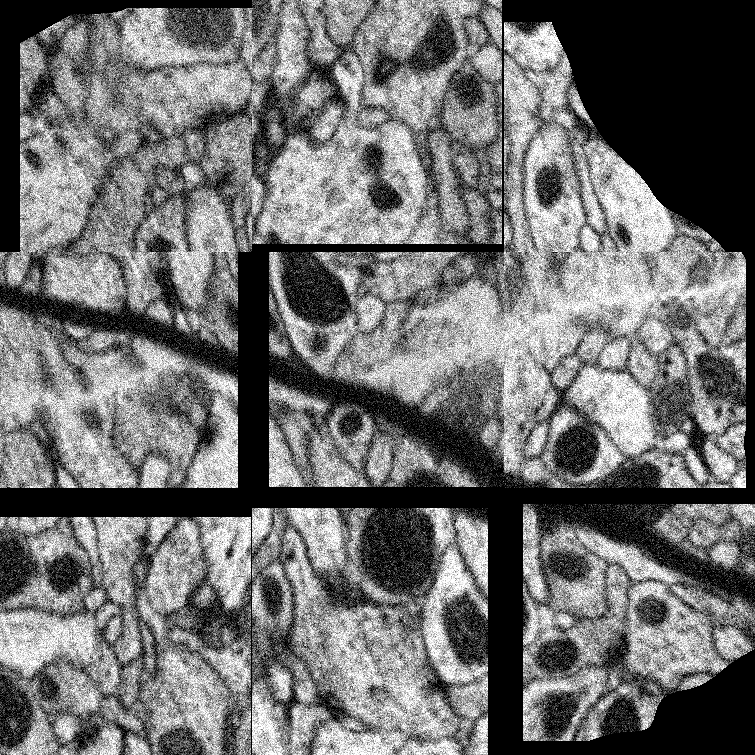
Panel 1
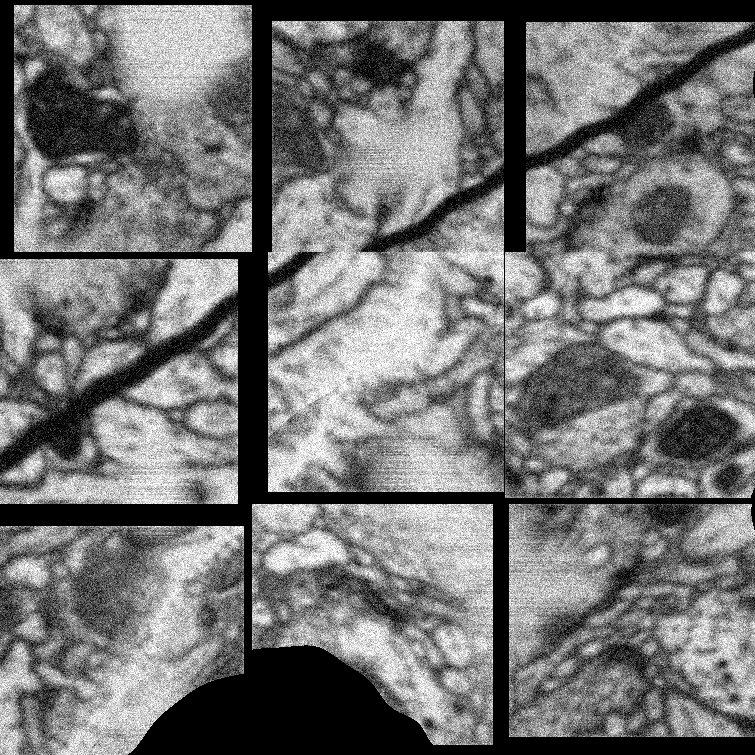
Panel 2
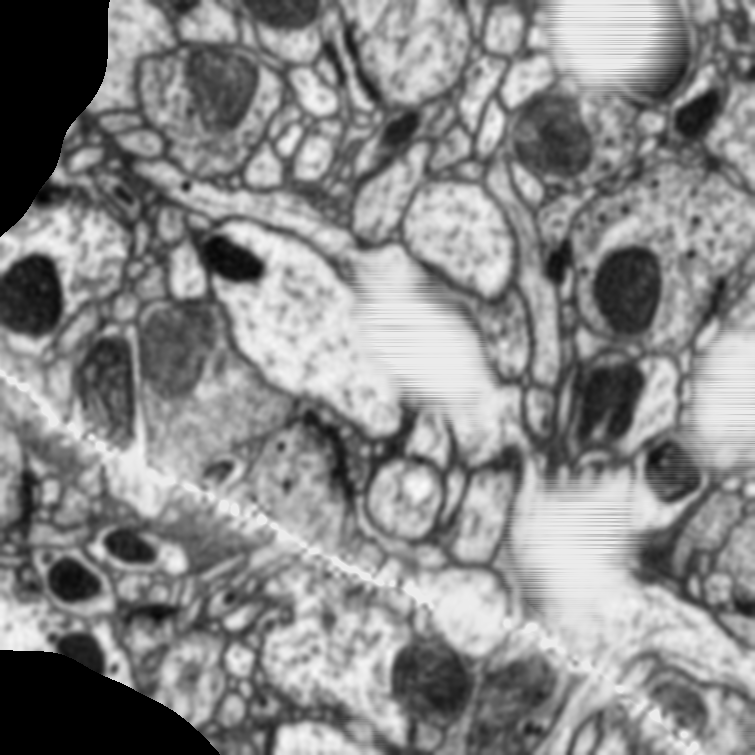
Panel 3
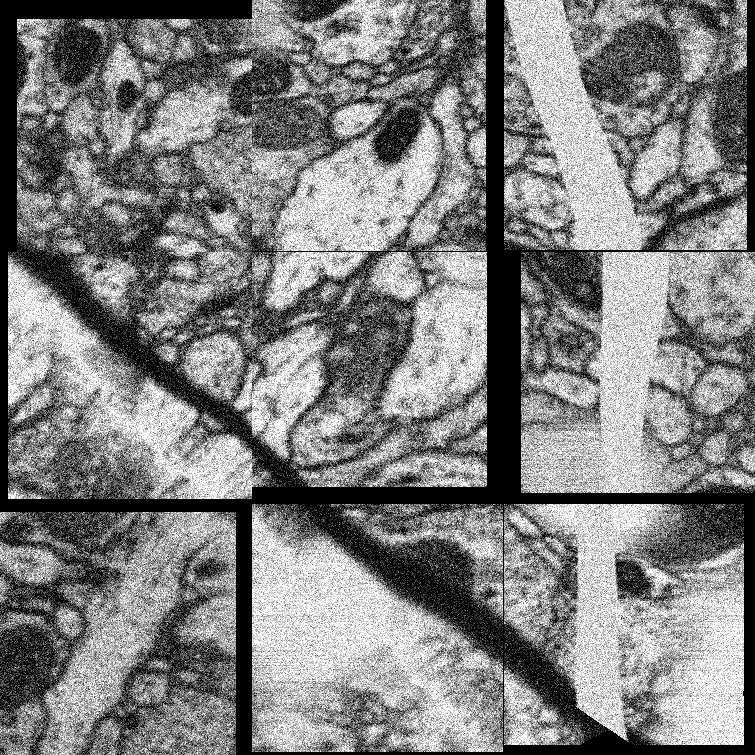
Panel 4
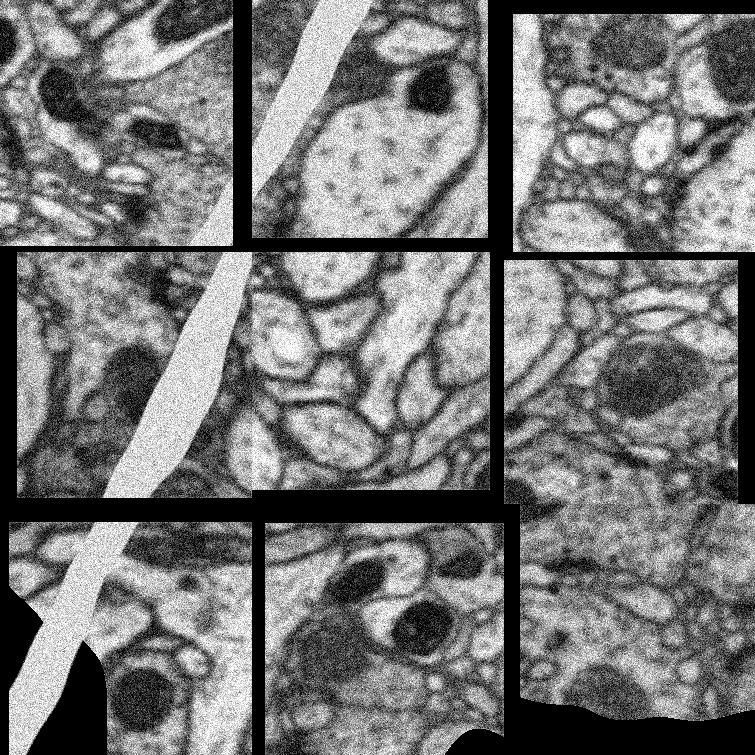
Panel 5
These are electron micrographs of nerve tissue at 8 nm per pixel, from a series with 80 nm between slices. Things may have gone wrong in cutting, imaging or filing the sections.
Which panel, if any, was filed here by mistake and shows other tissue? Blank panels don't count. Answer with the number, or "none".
1

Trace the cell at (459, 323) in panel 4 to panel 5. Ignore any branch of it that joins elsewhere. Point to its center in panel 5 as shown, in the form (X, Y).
(517, 299)

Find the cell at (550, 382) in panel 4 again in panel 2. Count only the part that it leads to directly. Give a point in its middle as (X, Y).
(640, 300)

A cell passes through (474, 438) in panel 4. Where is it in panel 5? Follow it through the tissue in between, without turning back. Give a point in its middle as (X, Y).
(585, 372)

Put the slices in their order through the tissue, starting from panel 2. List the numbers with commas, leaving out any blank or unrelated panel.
2, 5, 3, 4

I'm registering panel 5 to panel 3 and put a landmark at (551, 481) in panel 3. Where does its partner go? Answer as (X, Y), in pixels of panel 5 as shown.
(381, 528)

